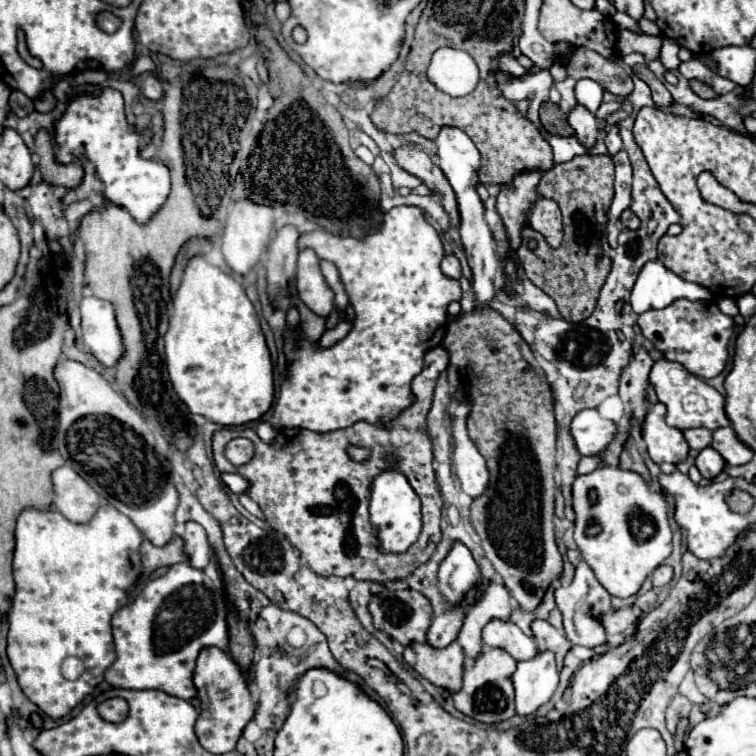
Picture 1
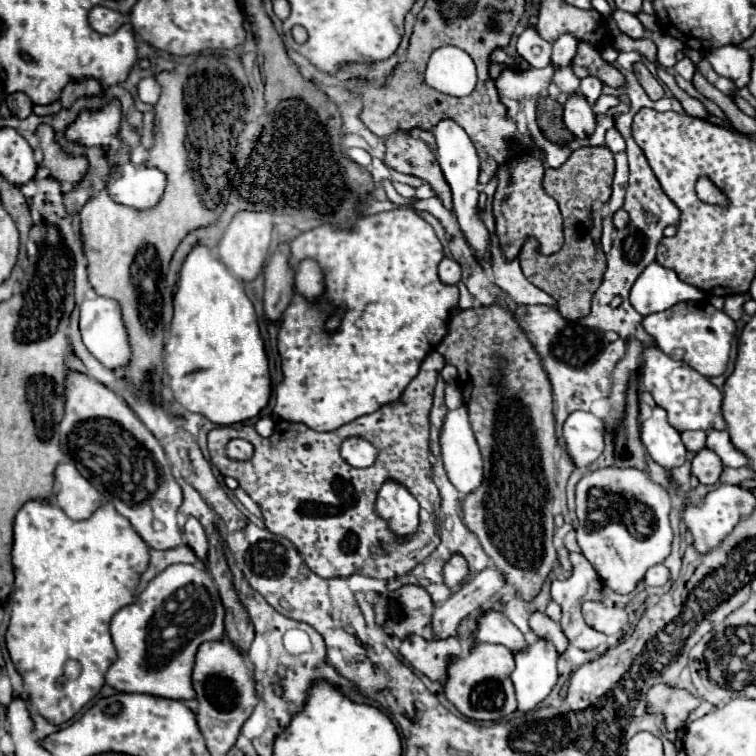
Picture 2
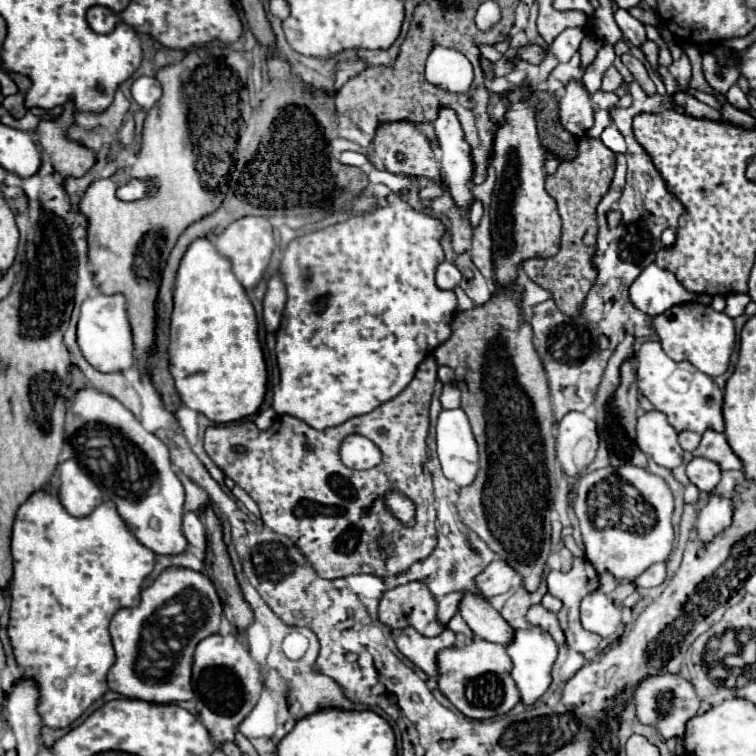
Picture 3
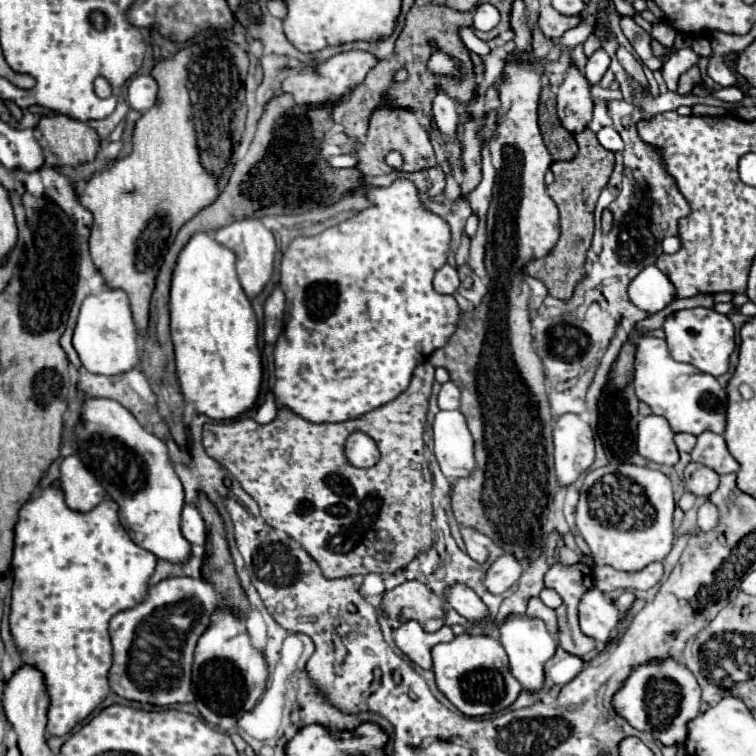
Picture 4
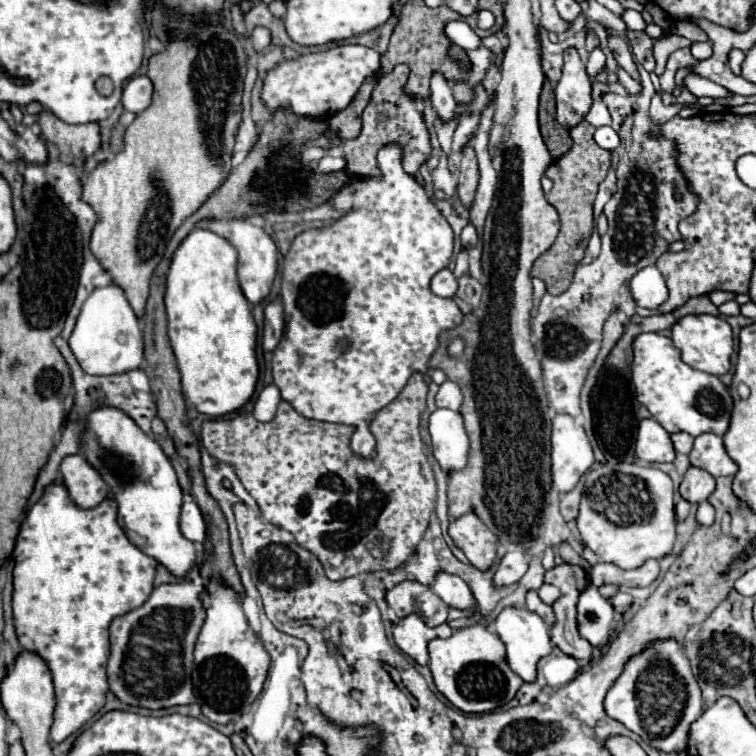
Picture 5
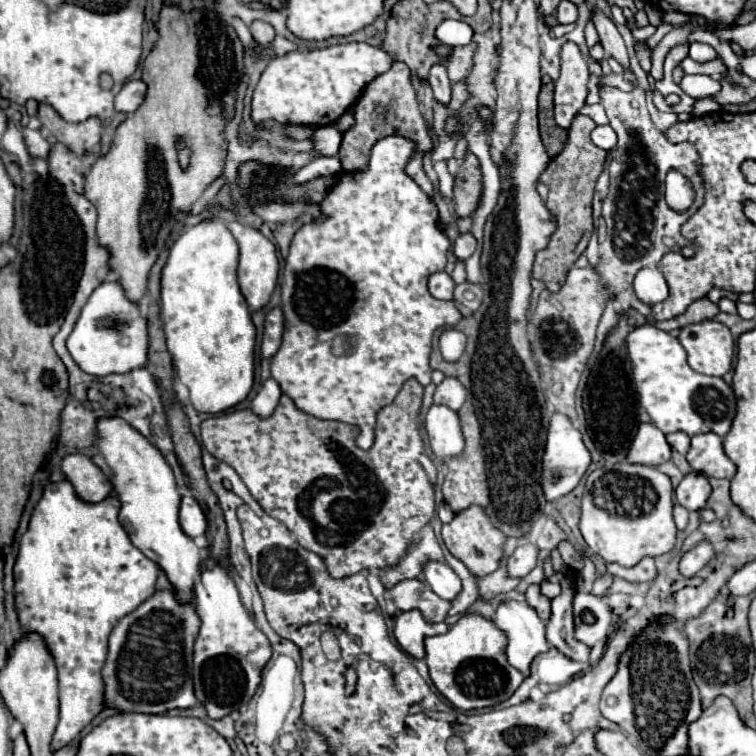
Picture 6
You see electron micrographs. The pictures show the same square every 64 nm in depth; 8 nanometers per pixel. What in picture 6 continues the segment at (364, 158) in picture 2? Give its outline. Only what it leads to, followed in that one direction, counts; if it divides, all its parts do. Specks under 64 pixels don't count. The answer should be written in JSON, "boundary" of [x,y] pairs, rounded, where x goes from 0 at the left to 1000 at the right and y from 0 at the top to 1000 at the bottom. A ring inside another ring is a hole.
{"boundary":[[[421,206],[389,230],[389,241],[407,241],[407,238],[421,235],[421,233],[447,230],[450,225],[452,225],[452,217],[450,217],[447,206]]]}

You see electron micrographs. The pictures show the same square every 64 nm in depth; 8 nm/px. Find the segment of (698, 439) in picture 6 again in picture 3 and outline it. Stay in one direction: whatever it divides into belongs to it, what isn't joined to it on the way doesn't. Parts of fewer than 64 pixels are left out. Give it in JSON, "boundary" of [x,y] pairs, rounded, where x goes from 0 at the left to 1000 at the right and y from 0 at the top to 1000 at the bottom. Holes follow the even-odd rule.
{"boundary":[[[934,569],[929,574],[929,585],[926,590],[918,595],[918,603],[929,603],[929,606],[939,606],[944,611],[950,611],[950,616],[955,622],[979,622],[984,614],[979,611],[979,606],[968,598],[960,574],[958,571],[944,571],[944,569]]]}

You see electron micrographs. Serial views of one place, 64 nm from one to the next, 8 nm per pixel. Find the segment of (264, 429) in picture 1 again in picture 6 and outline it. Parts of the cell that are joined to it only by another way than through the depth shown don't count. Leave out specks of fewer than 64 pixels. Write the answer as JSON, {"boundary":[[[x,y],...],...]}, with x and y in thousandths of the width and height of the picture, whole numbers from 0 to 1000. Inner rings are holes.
{"boundary":[[[354,500],[347,511],[347,516],[339,521],[339,526],[333,529],[333,545],[344,553],[357,553],[362,540],[368,537],[368,529],[370,529],[373,519],[370,519],[370,511],[365,508],[362,500]]]}

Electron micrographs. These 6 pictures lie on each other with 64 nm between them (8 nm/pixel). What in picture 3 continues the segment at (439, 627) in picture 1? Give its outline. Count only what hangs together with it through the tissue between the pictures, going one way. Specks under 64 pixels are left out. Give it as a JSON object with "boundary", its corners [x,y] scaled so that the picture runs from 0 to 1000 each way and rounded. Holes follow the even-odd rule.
{"boundary":[[[651,741],[648,749],[630,762],[632,788],[651,791],[656,786],[667,786],[683,770],[683,757],[664,741]],[[598,783],[598,786],[590,786],[579,794],[579,820],[587,831],[593,831],[593,823],[606,812],[606,802],[611,796],[611,788],[614,783]]]}

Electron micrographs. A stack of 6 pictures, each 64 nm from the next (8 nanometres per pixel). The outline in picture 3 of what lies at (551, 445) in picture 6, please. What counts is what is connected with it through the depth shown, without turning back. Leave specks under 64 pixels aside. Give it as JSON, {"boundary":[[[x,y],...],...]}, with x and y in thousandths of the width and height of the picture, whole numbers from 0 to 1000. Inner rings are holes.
{"boundary":[[[751,545],[738,561],[735,595],[743,622],[751,632],[765,630],[772,619],[783,614],[794,590],[788,556],[778,553],[772,545]]]}

